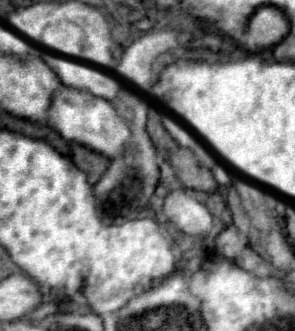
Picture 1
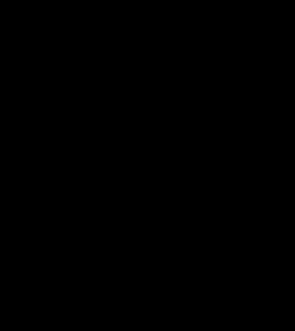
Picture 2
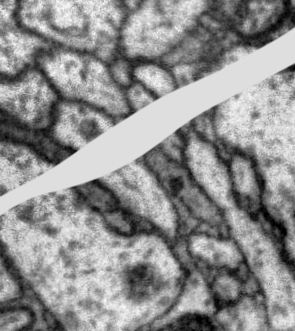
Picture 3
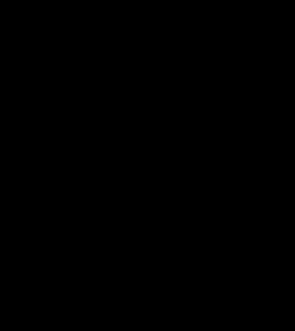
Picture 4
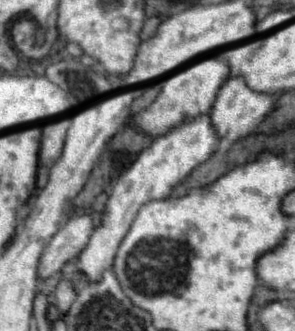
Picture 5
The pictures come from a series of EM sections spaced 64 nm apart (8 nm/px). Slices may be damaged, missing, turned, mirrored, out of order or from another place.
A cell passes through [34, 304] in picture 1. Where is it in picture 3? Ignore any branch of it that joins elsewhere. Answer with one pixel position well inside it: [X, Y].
[5, 325]

